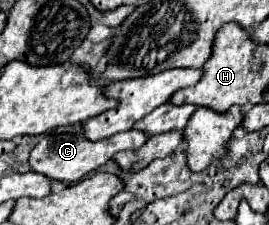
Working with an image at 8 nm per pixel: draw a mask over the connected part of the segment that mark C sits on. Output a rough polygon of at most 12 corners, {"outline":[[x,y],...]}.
{"outline":[[82,124],[60,126],[32,148],[32,172],[76,184],[120,150],[138,130],[88,142]]}

